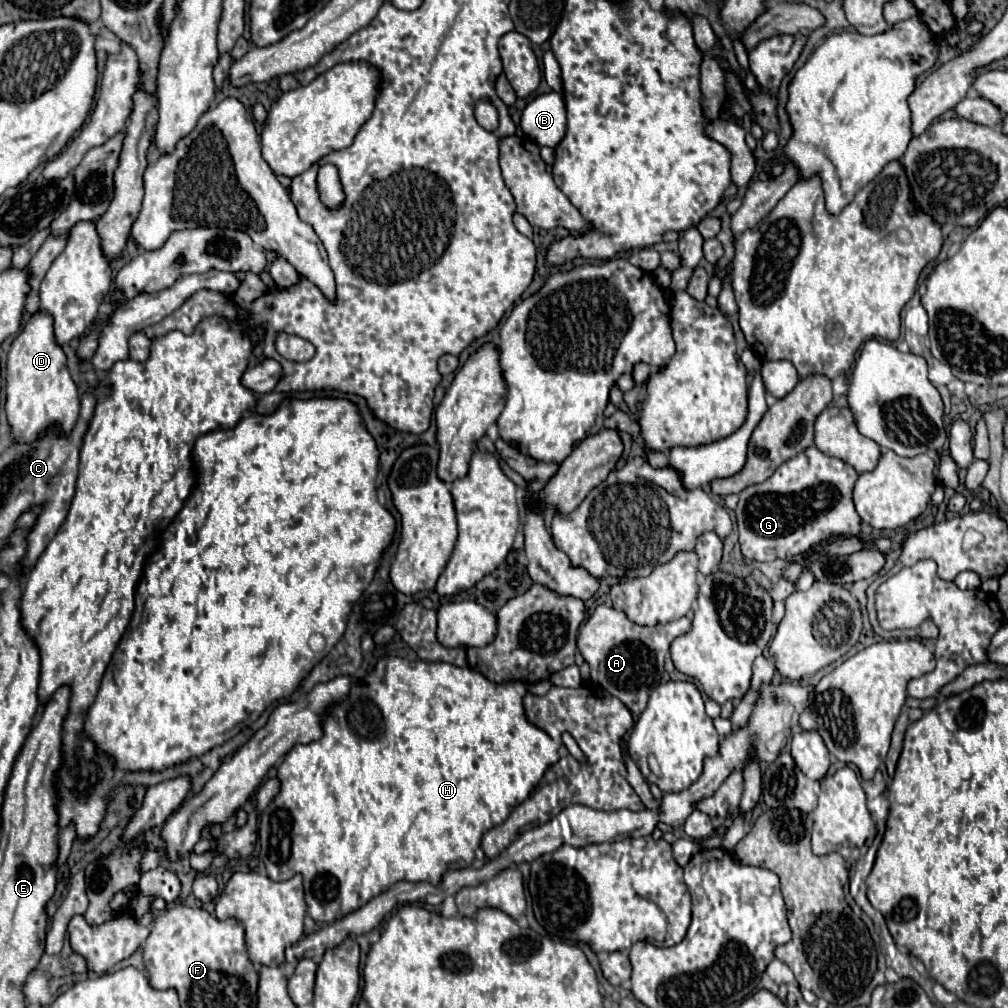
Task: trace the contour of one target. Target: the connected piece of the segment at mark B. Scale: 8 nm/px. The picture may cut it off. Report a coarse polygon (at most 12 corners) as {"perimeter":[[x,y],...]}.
{"perimeter":[[562,94],[536,96],[520,128],[538,146],[556,148],[566,132]]}

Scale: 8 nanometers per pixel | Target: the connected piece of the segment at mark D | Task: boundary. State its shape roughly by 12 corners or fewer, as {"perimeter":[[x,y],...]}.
{"perimeter":[[38,310],[6,362],[14,440],[70,432],[80,396]]}

